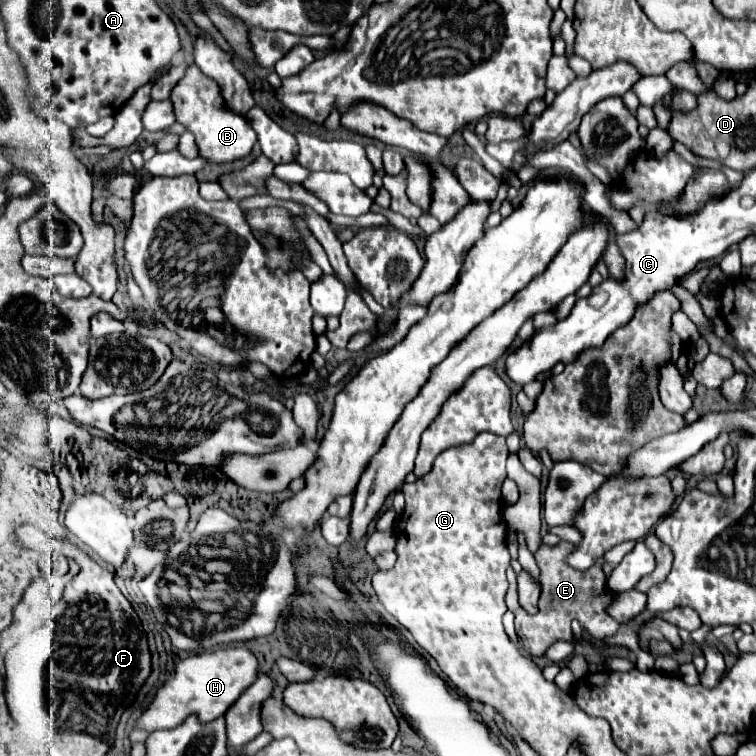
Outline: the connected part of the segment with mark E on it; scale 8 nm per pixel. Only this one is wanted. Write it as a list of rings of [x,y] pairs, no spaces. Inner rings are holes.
[[[562,540],[556,546],[542,544],[536,552],[536,556],[546,556],[546,566],[540,564],[542,568],[542,598],[540,598],[540,612],[530,616],[518,602],[518,586],[516,586],[516,572],[508,568],[508,582],[510,590],[506,594],[506,606],[508,610],[516,616],[516,634],[520,638],[520,644],[526,652],[532,656],[542,656],[554,642],[566,640],[572,642],[572,630],[570,624],[576,620],[576,610],[586,608],[590,610],[590,620],[594,622],[594,632],[602,632],[602,638],[612,636],[618,630],[618,620],[608,614],[608,606],[616,600],[616,594],[610,592],[606,584],[606,574],[604,574],[604,558],[598,558],[594,566],[588,570],[576,570],[568,564],[568,556],[576,550],[576,544]]]

